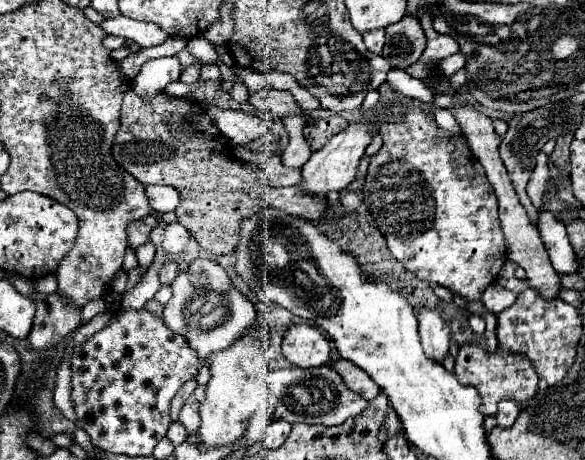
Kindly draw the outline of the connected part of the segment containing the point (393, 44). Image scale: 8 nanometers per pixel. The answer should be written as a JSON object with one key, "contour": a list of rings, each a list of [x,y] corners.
{"contour":[[[403,16],[399,22],[387,26],[383,56],[393,68],[405,70],[419,60],[425,46],[427,38],[419,20],[413,16]]]}

